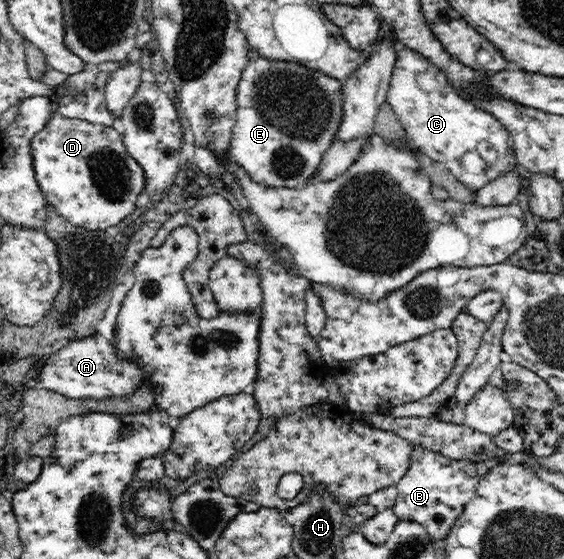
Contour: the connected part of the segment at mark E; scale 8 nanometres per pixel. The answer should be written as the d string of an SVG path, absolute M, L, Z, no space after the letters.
M250 49L236 87L236 125L231 139L231 158L261 184L296 189L315 182L323 167L323 157L338 138L343 125L342 87L341 79L320 69L274 60Z

